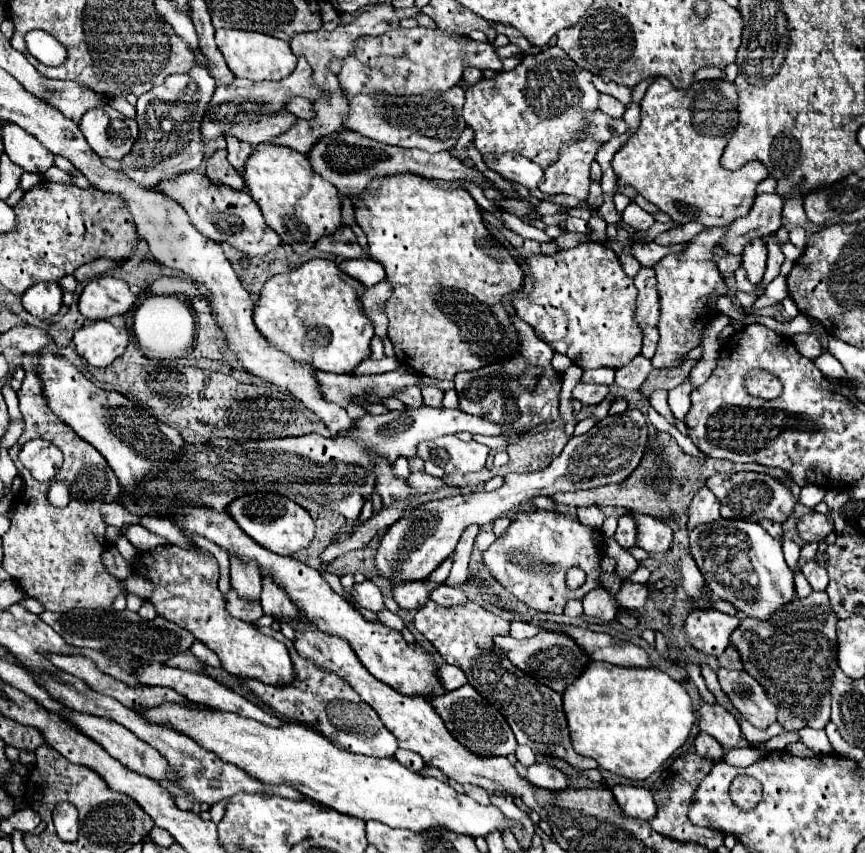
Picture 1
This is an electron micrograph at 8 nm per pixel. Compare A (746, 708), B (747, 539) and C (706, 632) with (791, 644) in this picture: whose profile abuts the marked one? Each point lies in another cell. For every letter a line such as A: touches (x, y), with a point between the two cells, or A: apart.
A: touches (755, 680)
B: touches (771, 617)
C: touches (734, 629)

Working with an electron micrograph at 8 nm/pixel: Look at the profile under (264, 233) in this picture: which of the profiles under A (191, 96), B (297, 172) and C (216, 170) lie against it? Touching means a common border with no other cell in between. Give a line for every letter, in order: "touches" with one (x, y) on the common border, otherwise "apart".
A: touches (171, 177)
B: touches (263, 215)
C: touches (223, 183)

